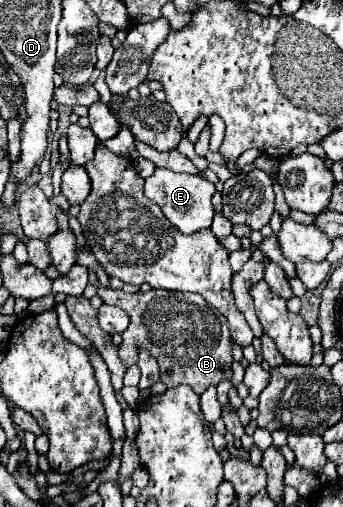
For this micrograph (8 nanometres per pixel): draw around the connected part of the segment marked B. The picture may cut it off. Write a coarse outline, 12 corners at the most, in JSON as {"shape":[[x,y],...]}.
{"shape":[[102,287],[130,325],[118,357],[146,349],[160,381],[202,395],[232,379],[232,337],[196,293]]}

